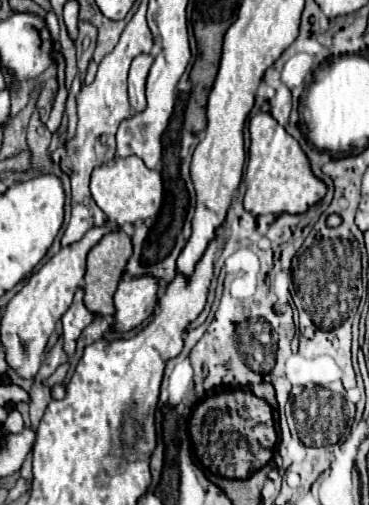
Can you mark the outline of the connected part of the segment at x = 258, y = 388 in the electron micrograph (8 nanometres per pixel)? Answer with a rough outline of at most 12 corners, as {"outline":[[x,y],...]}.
{"outline":[[271,383],[251,385],[251,393],[271,405],[275,428],[279,413],[275,389]]}

